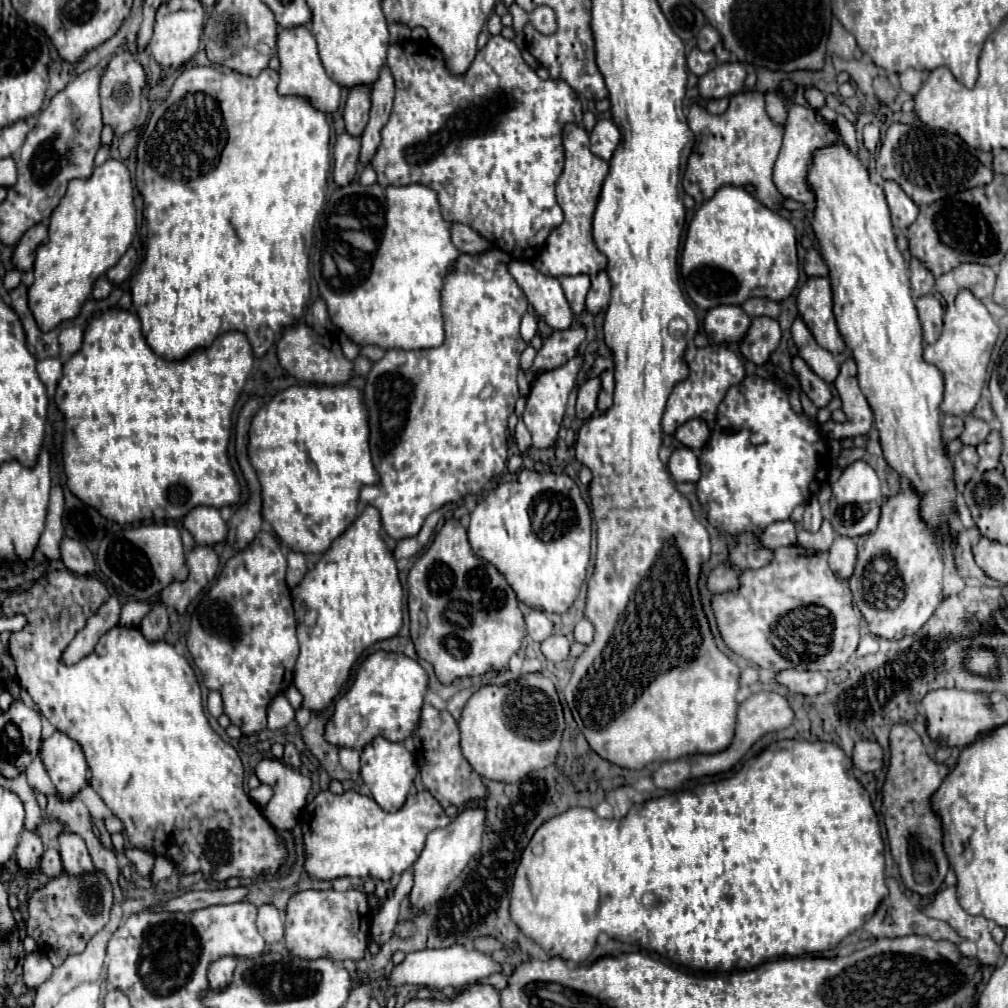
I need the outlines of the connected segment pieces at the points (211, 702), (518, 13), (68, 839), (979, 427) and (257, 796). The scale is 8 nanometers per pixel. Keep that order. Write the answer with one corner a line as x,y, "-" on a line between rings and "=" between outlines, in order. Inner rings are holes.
210,692
206,704
208,704
208,710
214,718
218,718
222,714
222,696
220,696
220,692
=
512,4
512,6
508,8
508,12
510,12
512,18
514,18
514,24
512,24
514,32
516,32
518,36
522,36
522,28
524,28
524,24
528,22
528,14
526,14
520,6
516,6
516,4
=
72,832
60,834
60,856
66,874
92,874
94,870
88,848
78,834
=
966,416
964,418
966,426
964,426
964,432
962,432
962,442
964,444
970,444
970,446
978,446
982,440
986,440
986,436
990,434
990,426
988,422
980,420
980,418
974,418
974,416
=
262,784
262,786
258,786
256,790
250,790
250,798
264,808
264,806
270,802
270,798
272,798
272,788
266,786
266,784

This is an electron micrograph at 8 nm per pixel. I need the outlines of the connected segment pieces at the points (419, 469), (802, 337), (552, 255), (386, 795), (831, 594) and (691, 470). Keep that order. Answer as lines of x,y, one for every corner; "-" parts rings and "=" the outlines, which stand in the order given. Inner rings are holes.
488,250
482,256
462,254
460,260
456,264
452,264
452,272
448,274
448,278
444,282
444,290
442,290
442,310
444,310
444,320
446,320
446,340
444,340
444,344
438,346
438,348
428,348
428,350
396,350
396,348
386,350
384,358
378,360
372,366
368,378
366,378
364,400
366,400
366,408
368,408
368,420
370,420
370,450
372,450
374,466
380,474
380,482
374,484
374,486
362,486
360,502
368,504
368,506
376,506
376,510
380,510
382,526
384,526
386,534
392,536
394,540
416,536
420,532
424,520
428,518
428,514
442,508
444,504
458,502
466,494
480,494
484,484
492,476
502,474
502,470
506,468
508,416
514,412
514,404
518,400
518,386
516,386
518,360
520,360
520,354
526,348
526,342
520,338
518,328
520,328
520,318
528,310
528,300
526,300
524,292
518,288
514,278
508,274
508,260
510,260
510,256
500,252
500,250
=
796,318
796,322
792,324
792,338
798,348
800,358
804,358
804,362
808,362
808,366
820,378
824,378
828,384
832,384
840,372
840,364
834,360
834,356
828,350
824,350
816,344
816,340
812,338
812,334
806,328
806,324
802,322
802,318
=
578,124
564,126
564,150
566,150
566,164
564,172
556,184
558,204
564,210
564,224
558,226
546,240
546,248
540,254
540,260
534,266
546,276
576,276
588,274
594,276
606,268
606,256
596,248
592,240
592,214
596,210
596,202
602,190
602,182
608,174
608,162
596,158
590,152
588,132
=
374,738
372,744
368,744
362,750
360,764
362,764
360,776
362,776
364,784
370,788
372,798
388,812
400,810
400,806
404,806
404,802
406,802
414,776
418,774
418,764
416,764
416,758
412,756
412,752
408,752
404,748
404,744
400,744
400,742
390,742
386,738
=
800,546
778,548
774,560
758,570
746,570
740,578
740,588
734,592
716,594
712,608
718,620
720,634
730,650
744,656
752,664
770,670
838,670
856,652
860,632
858,616
852,606
852,592
848,582
838,580
838,576
828,566
828,552
802,550
=
676,448
668,460
668,470
676,482
696,482
698,474
698,458
690,448

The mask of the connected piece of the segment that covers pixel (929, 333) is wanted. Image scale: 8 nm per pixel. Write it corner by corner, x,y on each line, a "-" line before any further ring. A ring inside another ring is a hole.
928,294
916,300
916,308
924,330
924,342
926,344
936,342
936,338
942,334
942,316
944,316
940,302

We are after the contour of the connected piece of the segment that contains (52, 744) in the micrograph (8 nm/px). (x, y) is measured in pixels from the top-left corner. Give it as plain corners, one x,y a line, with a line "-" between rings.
54,732
48,740
44,740
40,758
60,798
68,800
88,784
88,766
84,752
80,744
66,734

